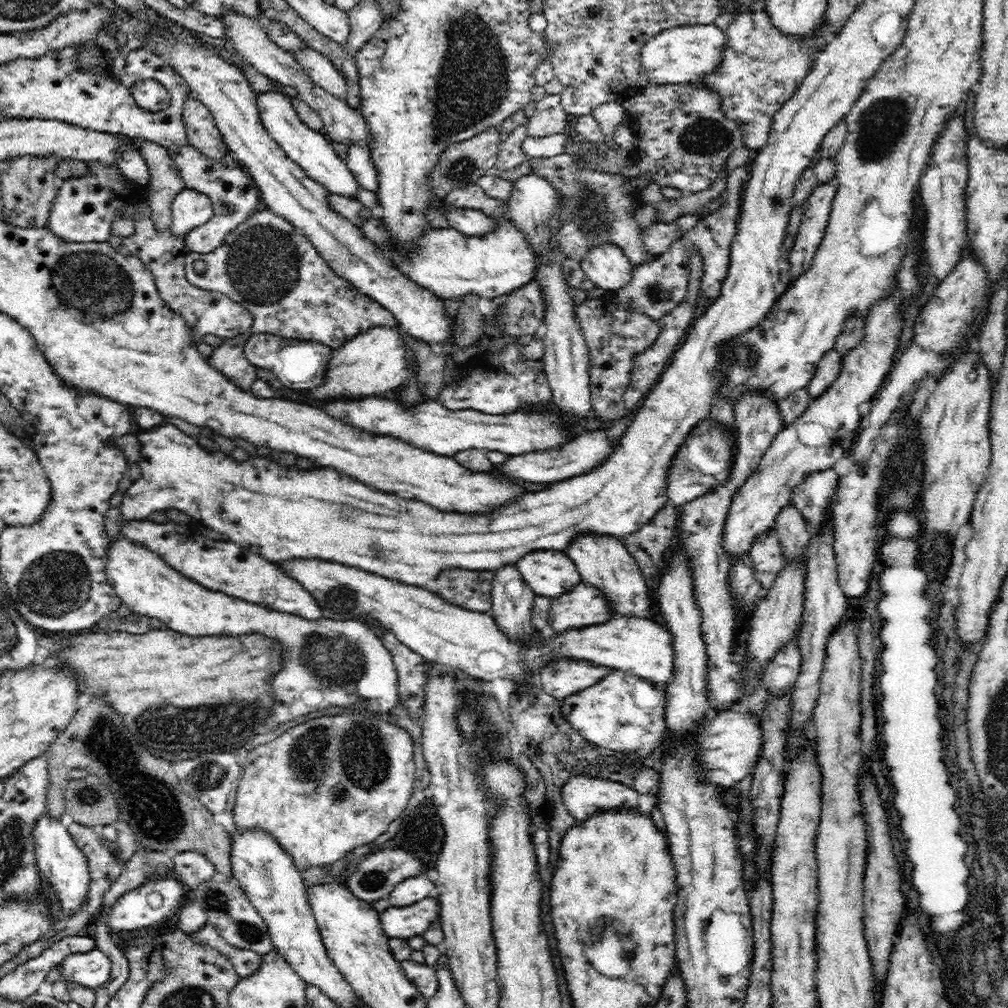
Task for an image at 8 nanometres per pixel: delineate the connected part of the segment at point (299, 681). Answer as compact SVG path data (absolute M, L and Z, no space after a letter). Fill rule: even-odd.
M123 534L113 542L108 552L106 562L106 578L116 591L116 594L136 614L159 618L180 634L188 636L212 636L212 634L226 634L226 636L240 636L240 634L264 634L272 640L278 640L284 648L282 668L272 679L271 693L275 698L272 705L272 716L266 718L268 728L276 728L280 724L290 722L292 718L300 718L302 714L322 710L322 708L368 708L372 712L390 712L399 700L398 673L392 662L392 653L376 634L359 620L304 620L298 615L288 612L268 610L258 604L248 602L242 598L228 596L224 592L214 591L189 579L173 566L170 566L160 555L147 547L130 542Z

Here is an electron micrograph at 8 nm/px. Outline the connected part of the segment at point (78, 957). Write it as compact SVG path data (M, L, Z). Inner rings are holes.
M92 948L88 952L76 952L66 956L61 962L60 976L66 982L95 989L108 980L110 970L110 958L101 950Z

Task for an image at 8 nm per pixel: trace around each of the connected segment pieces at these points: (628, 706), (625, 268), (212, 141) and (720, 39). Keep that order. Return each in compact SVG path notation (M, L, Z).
M610 669L596 684L564 697L561 711L572 728L588 743L604 746L604 750L610 748L612 752L628 757L647 758L661 746L666 735L665 704L664 688L659 691L654 688L654 683L647 684L630 671Z
M612 243L592 247L580 261L587 280L592 281L595 287L613 292L630 282L636 268L624 251Z
M191 95L184 102L182 112L188 143L204 156L212 160L222 160L228 146L214 123L210 109L200 99Z
M696 24L672 27L653 36L640 51L642 75L646 75L651 84L688 84L698 83L710 72L716 72L720 68L722 53L728 42L725 31L712 24Z

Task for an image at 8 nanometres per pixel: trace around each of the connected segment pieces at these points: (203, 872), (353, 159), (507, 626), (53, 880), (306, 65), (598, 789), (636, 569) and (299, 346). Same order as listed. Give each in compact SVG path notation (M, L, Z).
M187 850L177 853L173 857L173 864L175 876L189 894L215 874L215 866L212 861L208 861L204 853L200 851Z
M350 142L347 145L347 157L344 160L346 166L352 171L352 175L356 177L356 181L362 188L376 192L378 190L378 175L376 175L376 167L374 167L368 147L355 142Z
M504 566L492 582L490 613L506 638L518 644L528 644L534 638L531 612L535 592L524 584L516 566Z
M48 812L36 822L32 837L34 837L34 854L39 869L48 878L52 889L58 895L62 914L67 914L67 916L76 914L80 910L80 906L87 900L91 882L90 871L88 871L88 863L84 853L76 846L67 828L58 819L50 817Z
M308 46L298 50L294 59L304 68L304 71L314 80L314 83L339 98L346 96L346 79L321 52Z
M574 776L562 788L562 801L575 821L582 823L600 811L638 808L638 792L612 780Z
M578 534L566 554L576 562L582 582L601 590L612 603L614 616L648 616L650 600L646 595L646 579L637 560L628 552L620 538L610 534Z
M268 333L250 335L250 338L246 340L243 351L252 364L272 371L280 379L283 386L289 389L294 388L294 386L298 386L300 389L310 389L324 384L324 374L329 365L330 356L332 356L330 347L316 341L299 341L296 338L286 339L285 337Z

